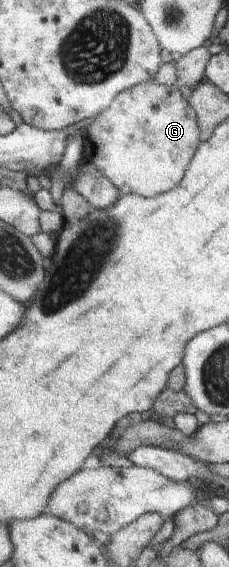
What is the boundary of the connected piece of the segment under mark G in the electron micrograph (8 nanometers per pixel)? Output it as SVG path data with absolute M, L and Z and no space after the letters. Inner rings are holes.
M205 47L198 48L198 50L191 50L188 52L188 54L181 56L176 61L178 78L177 84L163 85L156 81L148 81L126 89L123 93L120 93L119 96L115 98L114 102L103 113L100 113L88 126L88 133L85 139L85 158L77 167L77 174L75 175L75 178L79 175L79 170L81 169L82 165L90 164L94 166L96 170L102 171L110 179L110 182L112 182L112 184L120 191L121 195L140 194L140 196L158 196L158 194L162 194L162 192L168 192L168 190L174 190L176 186L180 186L180 182L182 182L182 178L184 178L184 174L186 174L186 170L188 170L188 166L190 166L190 162L192 162L192 159L195 157L195 152L199 149L199 146L203 140L201 138L201 130L197 112L191 103L186 100L184 96L182 96L179 86L186 86L186 88L193 90L200 83L204 82L204 80L207 80L206 69L210 57L211 55L208 54Z

